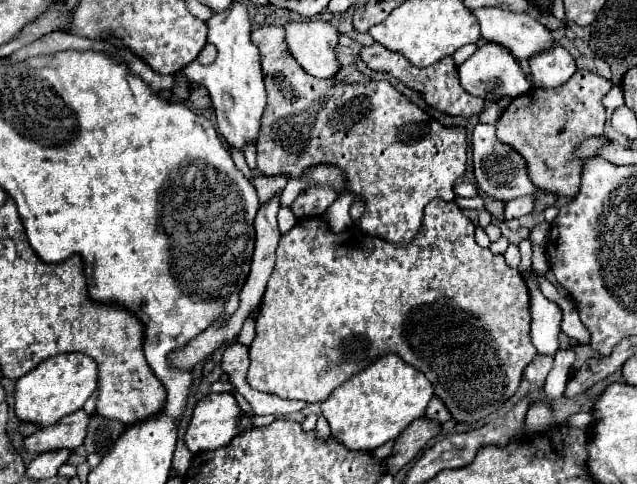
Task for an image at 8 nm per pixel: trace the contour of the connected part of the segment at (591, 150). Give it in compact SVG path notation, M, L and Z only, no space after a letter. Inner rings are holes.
M604 137L586 139L586 141L582 141L582 145L578 145L576 155L578 155L578 157L592 157L602 145L606 145L606 139L604 139Z

